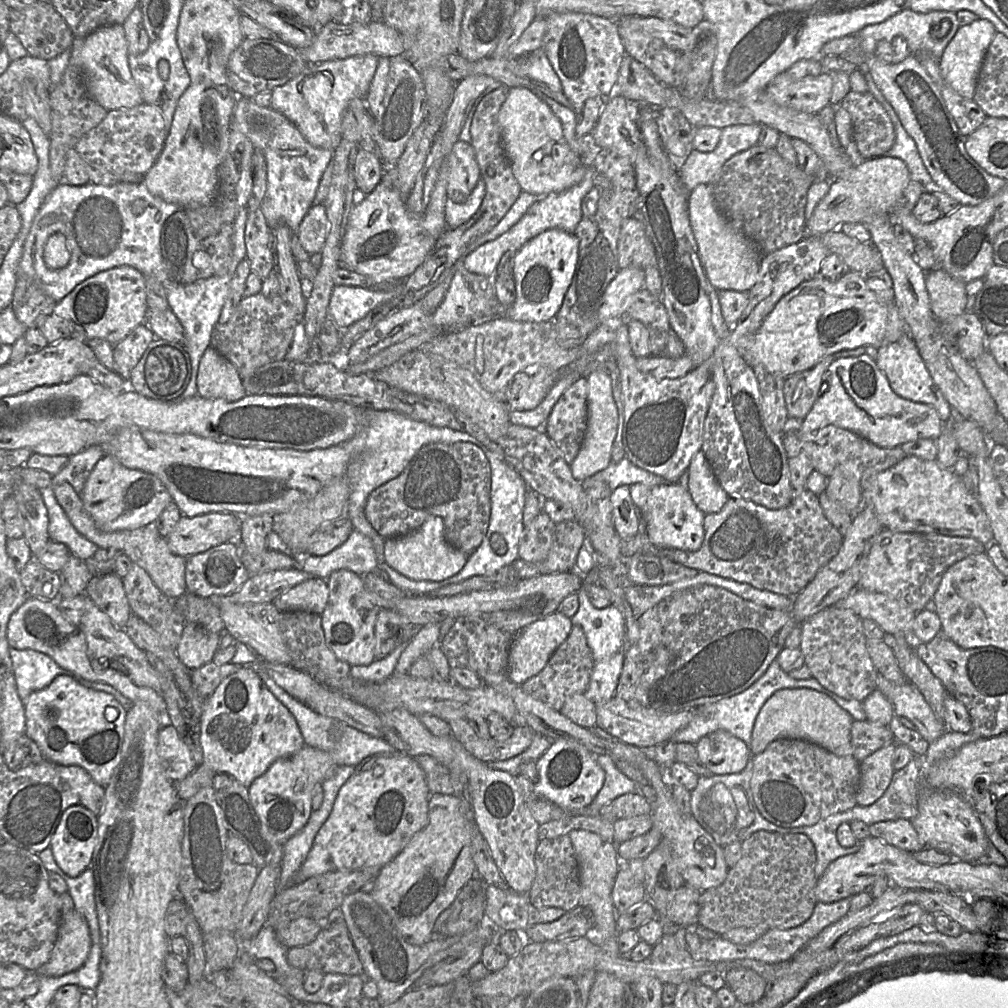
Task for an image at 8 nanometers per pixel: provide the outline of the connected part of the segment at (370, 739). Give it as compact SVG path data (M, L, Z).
M265 673L259 674L271 693L290 711L295 718L305 744L314 748L329 751L333 755L332 758L338 766L355 767L370 756L397 752L394 747L383 738L370 736L338 719L318 714L288 694Z

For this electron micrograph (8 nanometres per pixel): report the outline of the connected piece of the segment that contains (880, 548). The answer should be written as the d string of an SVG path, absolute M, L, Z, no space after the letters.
M882 530L862 564L857 588L884 593L918 613L934 597L944 573L956 562L986 551L985 545L969 537L941 534L904 533Z

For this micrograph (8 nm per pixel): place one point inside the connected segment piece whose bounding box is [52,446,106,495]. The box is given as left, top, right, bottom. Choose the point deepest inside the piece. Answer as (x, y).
(79, 466)

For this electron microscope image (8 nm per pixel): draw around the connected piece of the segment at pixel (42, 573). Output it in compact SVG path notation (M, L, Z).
M36 560L26 564L19 574L28 597L43 601L56 601L60 597L58 573L46 569Z

